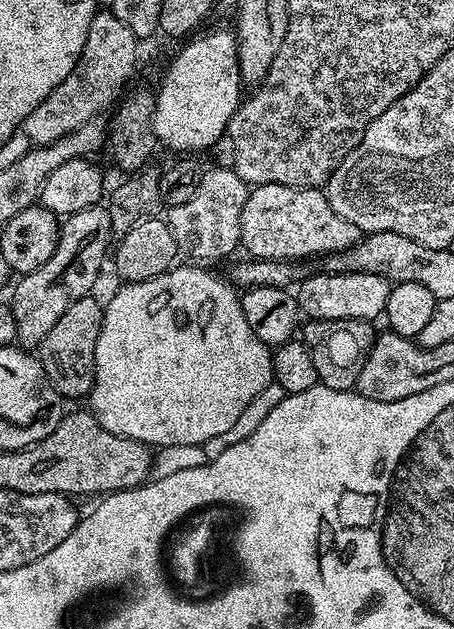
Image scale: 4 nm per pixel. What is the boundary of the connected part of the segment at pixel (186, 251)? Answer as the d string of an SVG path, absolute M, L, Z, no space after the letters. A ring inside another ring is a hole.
M206 167L199 178L199 186L195 186L195 194L191 194L183 206L175 206L167 212L167 223L171 235L175 237L178 253L182 257L190 256L193 262L209 262L205 260L221 260L233 251L238 251L241 215L250 191L250 185L245 184L232 167Z

